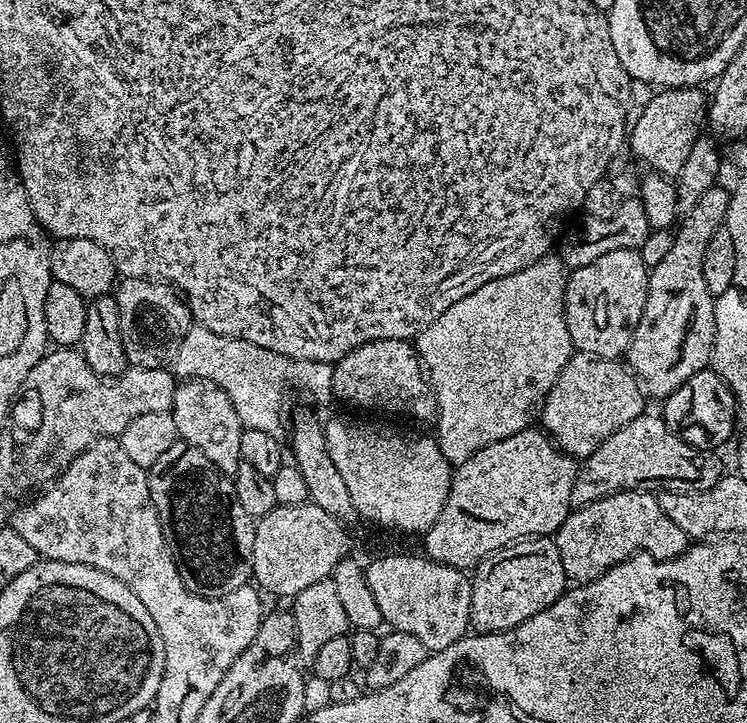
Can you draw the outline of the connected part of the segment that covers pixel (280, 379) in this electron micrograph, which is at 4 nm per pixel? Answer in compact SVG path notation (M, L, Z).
M190 326L174 345L176 368L180 378L209 380L226 390L226 398L234 406L245 428L263 430L276 440L286 436L286 412L284 416L284 395L291 384L298 384L308 392L332 391L331 363L322 360L293 360L274 350L266 350L257 344L239 340L233 336L223 336L209 328Z

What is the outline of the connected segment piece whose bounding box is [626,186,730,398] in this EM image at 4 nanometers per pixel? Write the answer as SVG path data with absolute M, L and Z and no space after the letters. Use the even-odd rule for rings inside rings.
M721 186L707 188L702 195L679 217L674 228L672 245L658 265L650 268L648 274L648 296L644 299L644 309L632 326L632 336L628 339L626 363L636 373L645 393L649 397L669 396L690 374L700 368L709 367L714 342L714 293L708 289L704 277L704 251L710 238L724 224L728 209L729 189Z

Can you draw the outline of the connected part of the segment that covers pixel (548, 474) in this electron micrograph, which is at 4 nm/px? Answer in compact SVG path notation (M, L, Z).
M526 426L498 442L490 442L484 448L479 448L473 456L455 465L446 502L436 521L423 533L423 555L429 560L468 570L483 556L501 548L503 544L509 544L511 540L555 533L573 503L572 483L577 483L578 468L572 465L572 460L573 457L547 432L536 426Z

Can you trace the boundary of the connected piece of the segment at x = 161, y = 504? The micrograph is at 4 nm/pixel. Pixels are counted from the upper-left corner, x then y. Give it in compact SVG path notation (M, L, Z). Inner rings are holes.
M179 438L172 443L170 450L166 450L166 454L162 454L162 458L158 458L158 462L147 469L147 473L150 498L158 510L166 546L170 546L170 554L178 566L178 574L184 585L200 596L225 596L238 590L238 586L249 583L252 580L256 525L254 517L246 514L246 509L238 502L232 480L219 472L210 458L202 454L202 450Z

